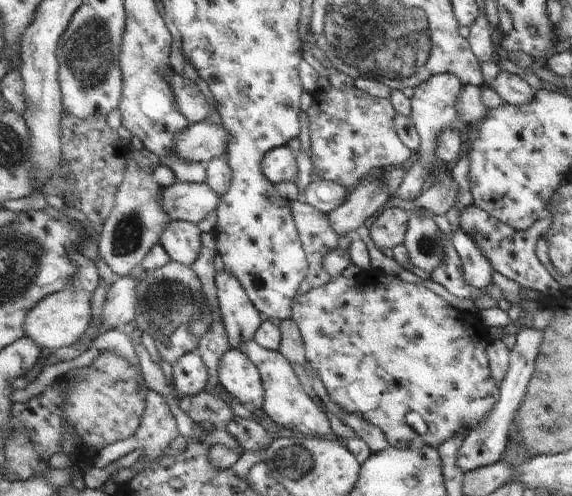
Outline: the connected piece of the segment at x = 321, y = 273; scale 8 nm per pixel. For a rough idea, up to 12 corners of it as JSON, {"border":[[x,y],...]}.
{"border":[[292,201],[300,239],[308,253],[310,291],[324,289],[332,275],[326,255],[340,237],[328,215],[306,201]]}

